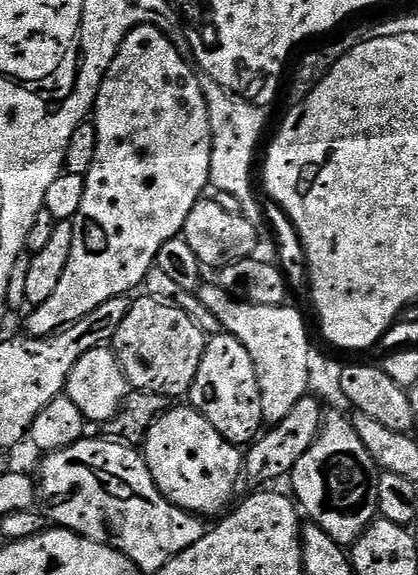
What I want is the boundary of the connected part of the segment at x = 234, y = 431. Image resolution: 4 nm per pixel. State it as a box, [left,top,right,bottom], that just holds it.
[188,334,264,446]

